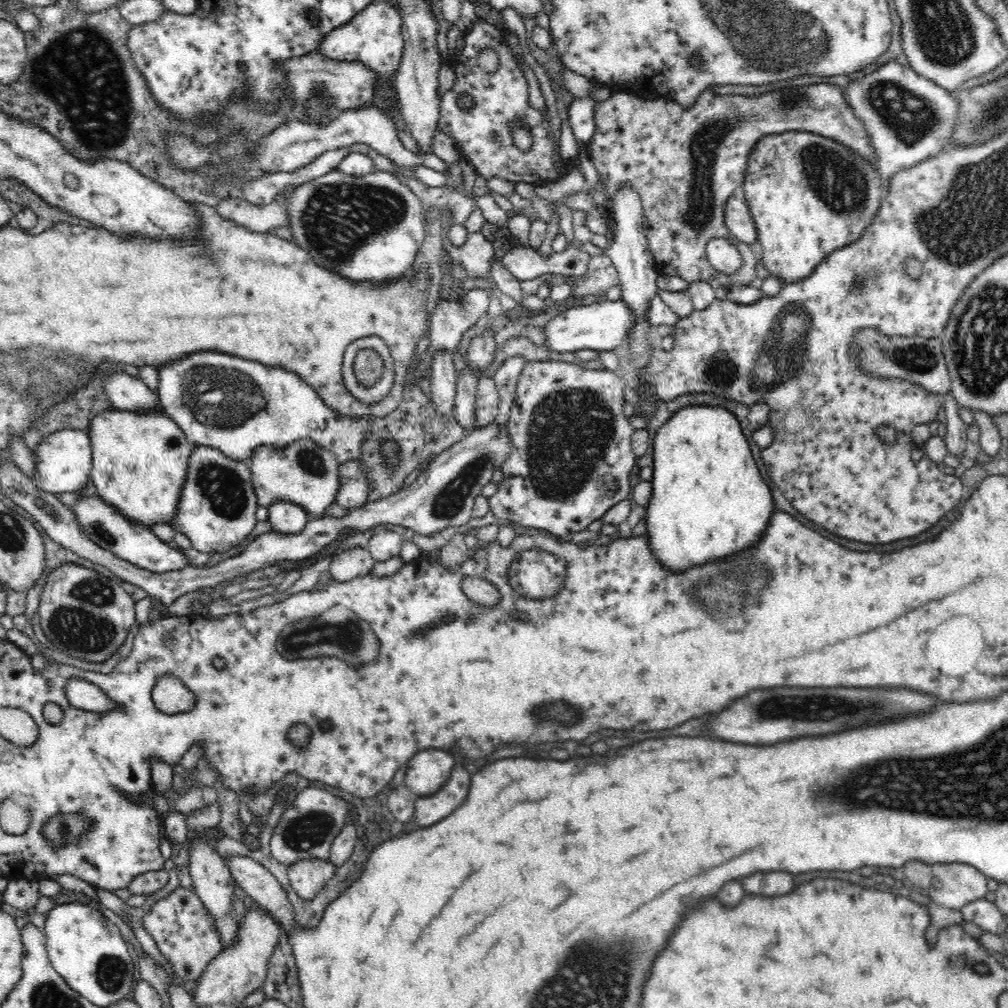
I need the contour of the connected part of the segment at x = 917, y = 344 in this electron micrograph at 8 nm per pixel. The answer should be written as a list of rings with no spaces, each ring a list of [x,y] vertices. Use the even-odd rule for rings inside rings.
[[[858,328],[852,334],[852,342],[848,348],[848,357],[869,378],[879,380],[900,380],[916,384],[926,391],[943,397],[951,392],[951,377],[942,354],[942,343],[939,337],[902,337],[882,334],[877,328]]]

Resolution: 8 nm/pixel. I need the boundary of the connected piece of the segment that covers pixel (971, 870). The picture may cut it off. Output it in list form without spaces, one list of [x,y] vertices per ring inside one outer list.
[[[936,863],[931,865],[931,871],[928,894],[940,906],[961,909],[965,904],[984,899],[988,892],[986,876],[970,864]]]

